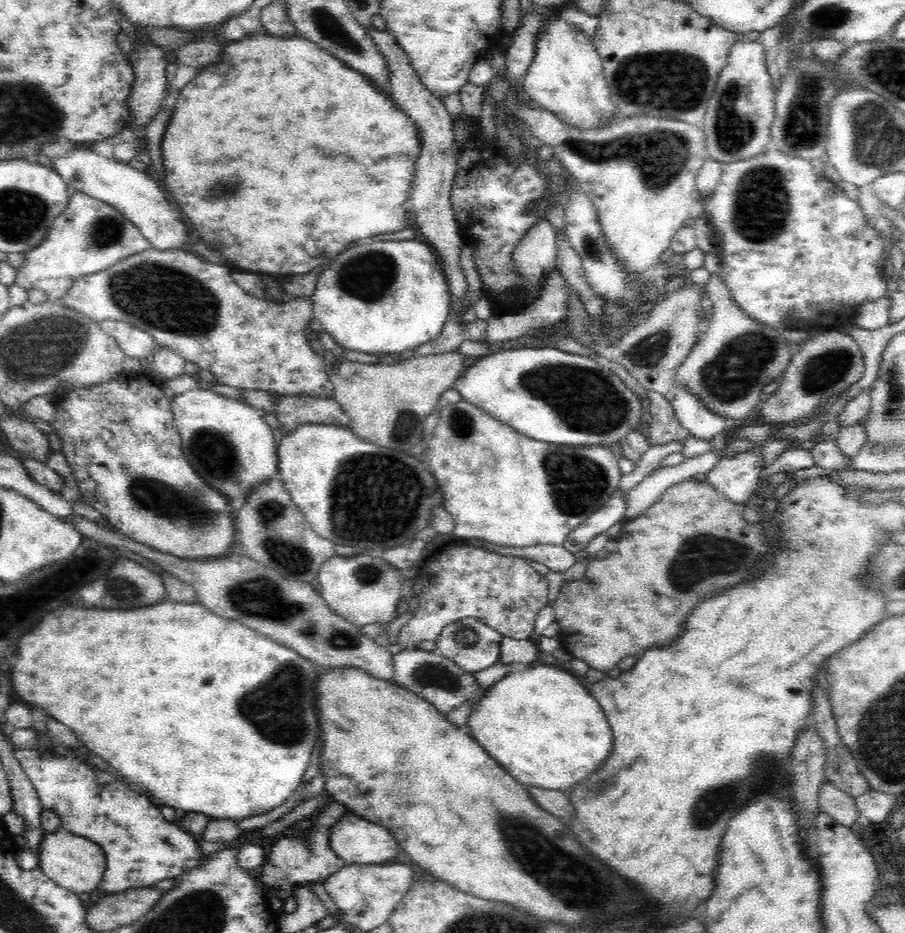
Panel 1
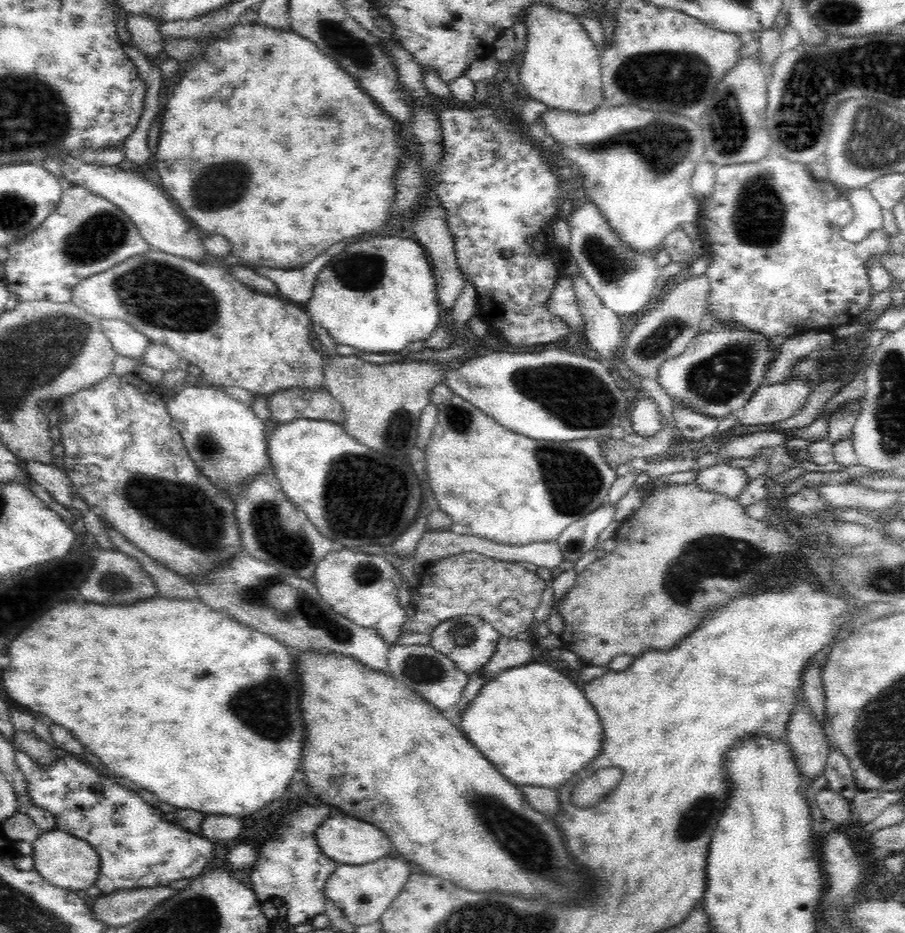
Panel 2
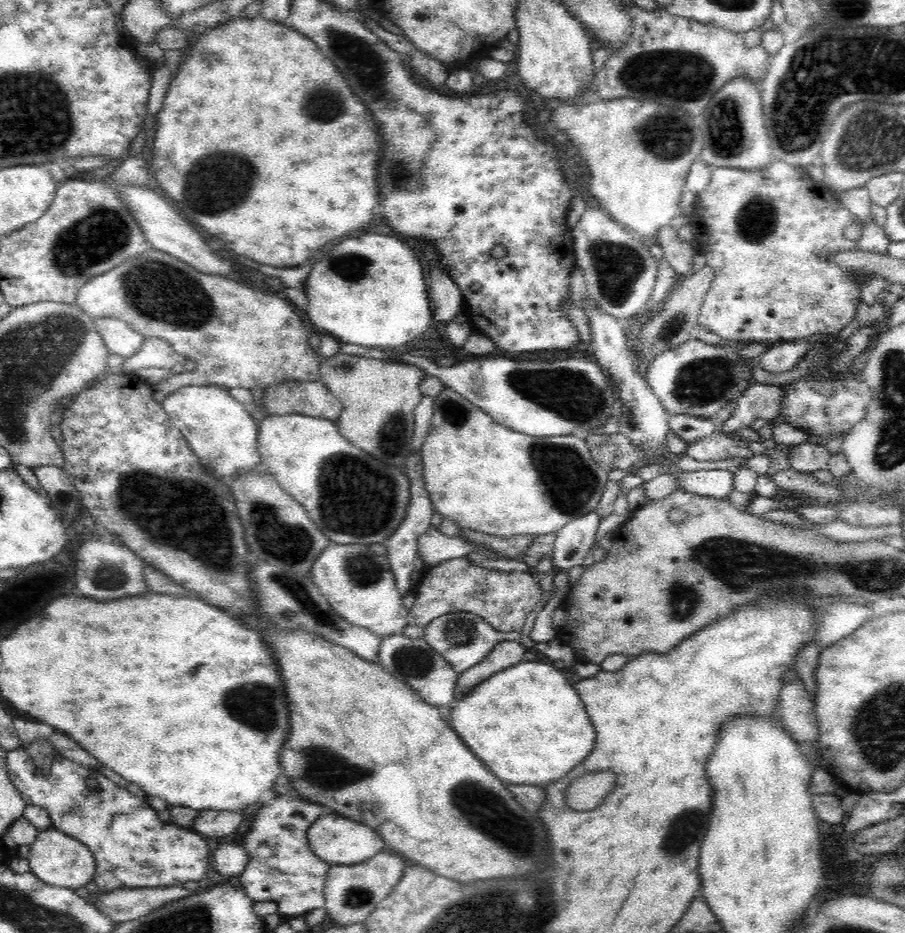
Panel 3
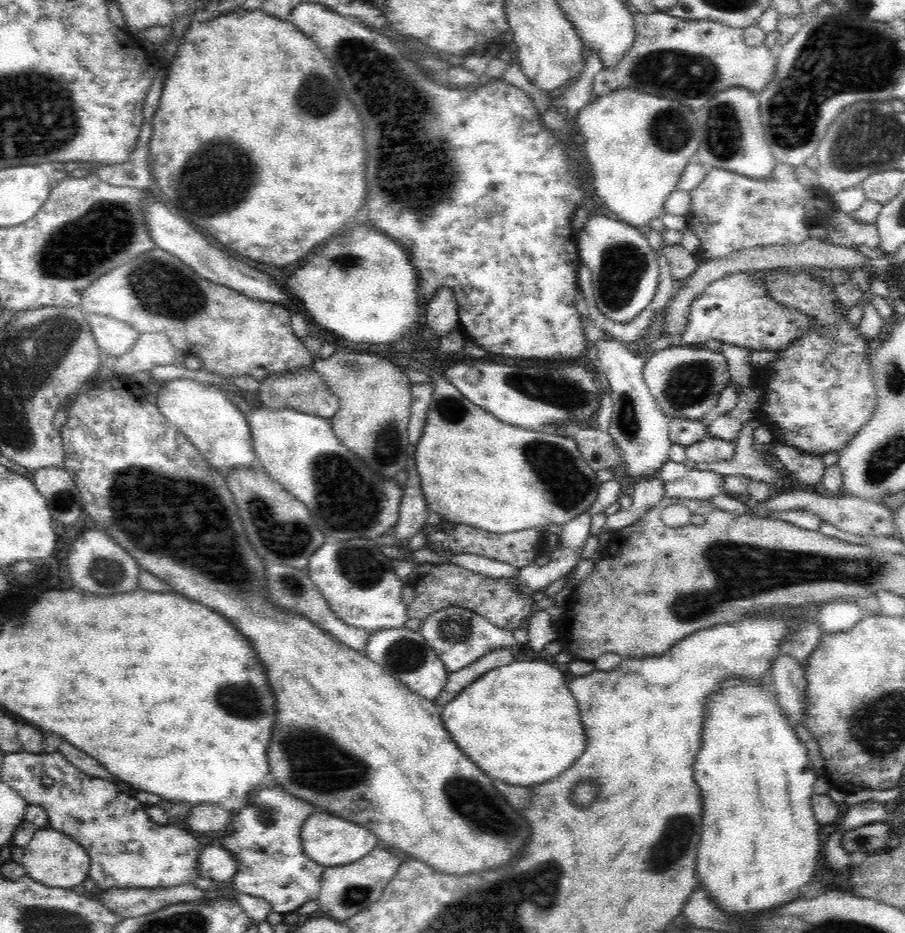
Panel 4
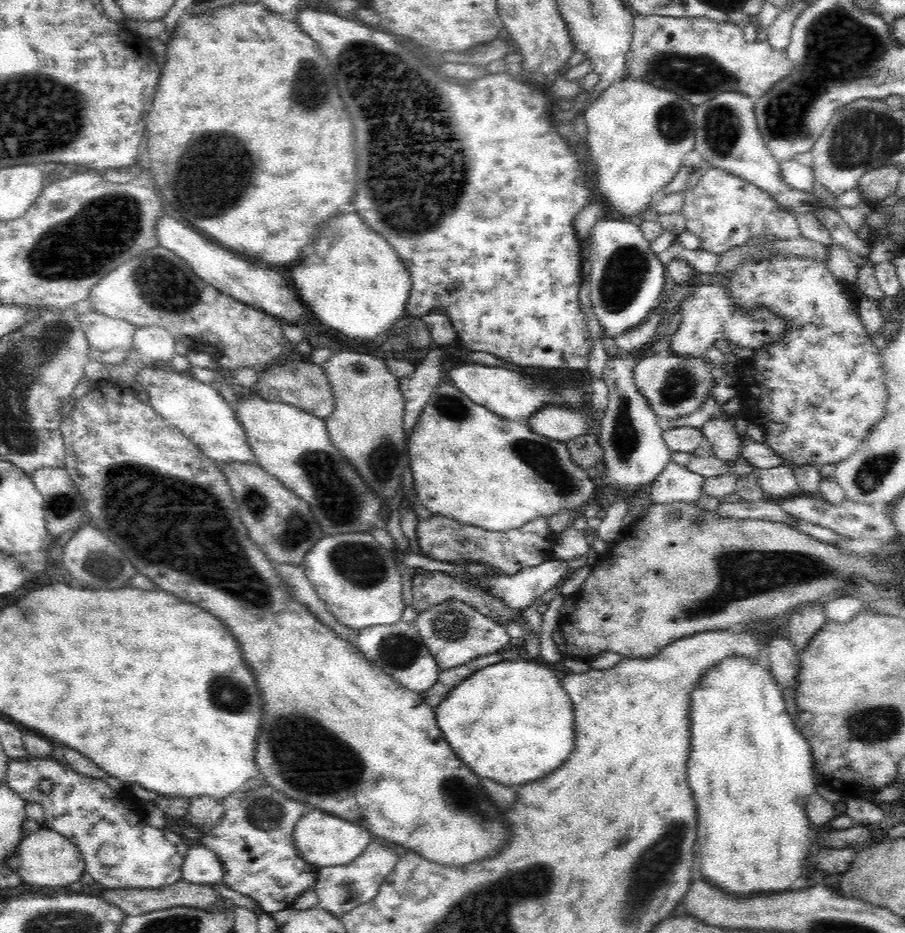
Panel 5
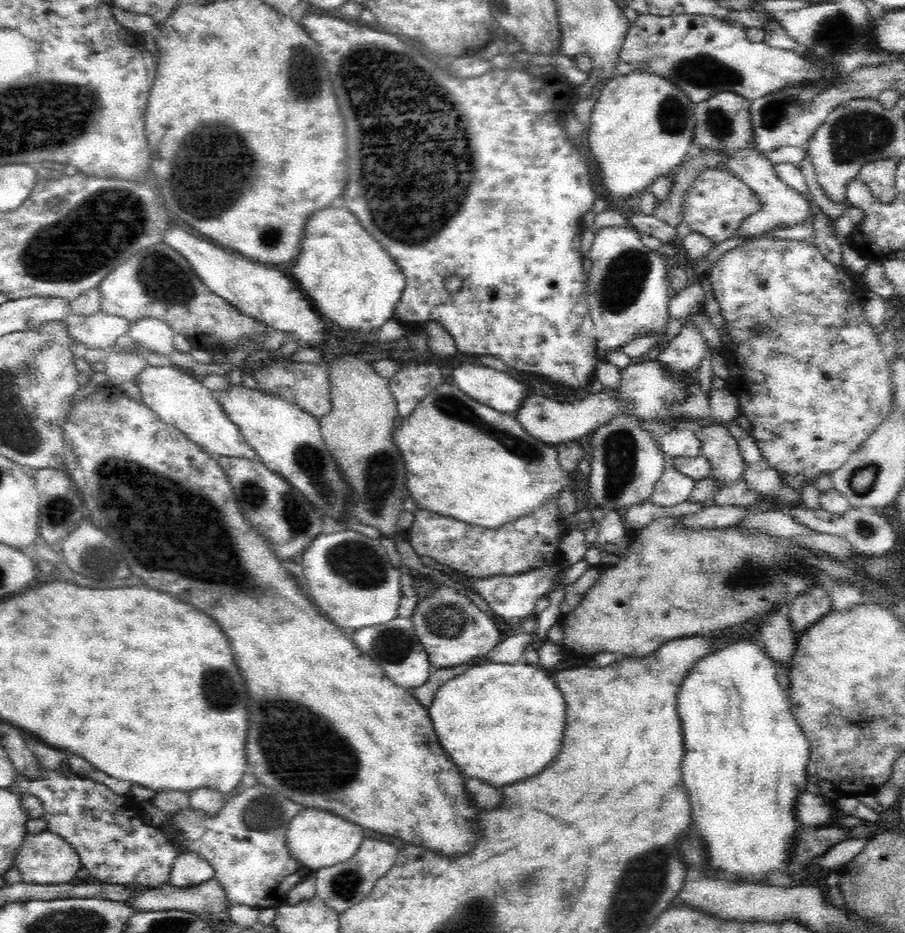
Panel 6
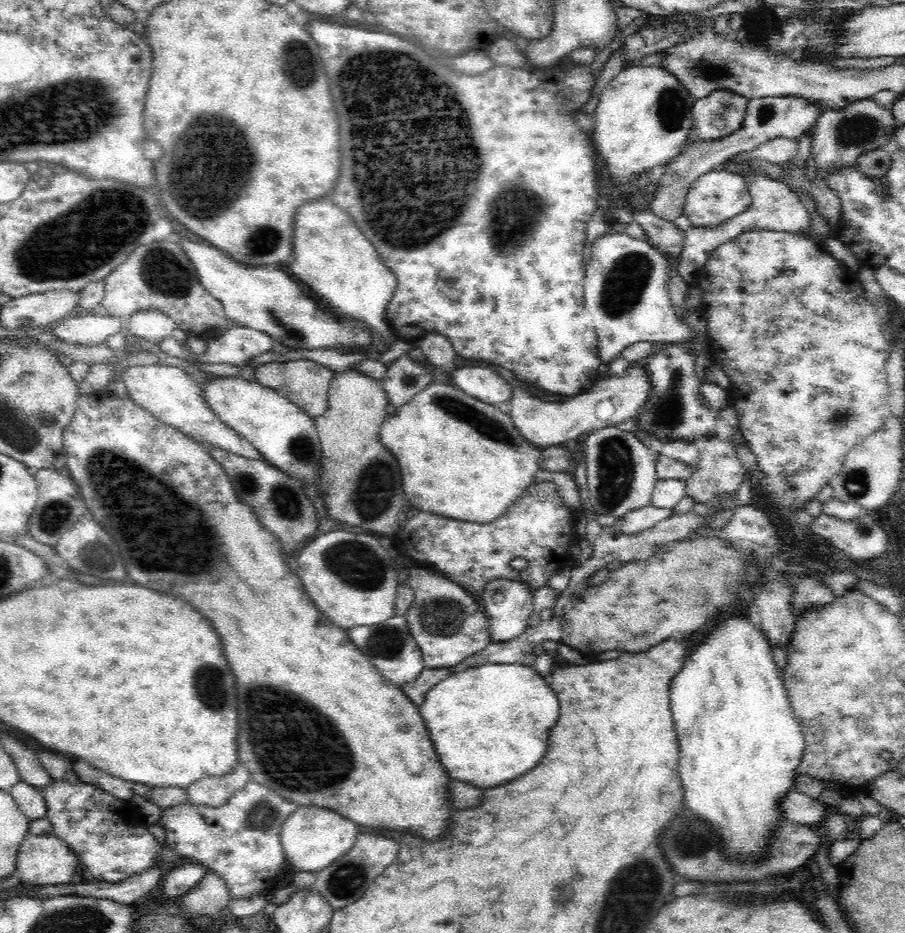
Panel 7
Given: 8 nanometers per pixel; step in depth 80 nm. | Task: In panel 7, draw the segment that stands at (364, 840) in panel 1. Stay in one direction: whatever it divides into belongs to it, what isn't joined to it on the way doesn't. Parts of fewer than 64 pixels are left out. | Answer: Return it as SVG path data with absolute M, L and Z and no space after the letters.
M298 805L297 810L284 822L280 832L280 842L289 868L298 871L318 872L337 862L358 838L358 826L339 813L320 806Z

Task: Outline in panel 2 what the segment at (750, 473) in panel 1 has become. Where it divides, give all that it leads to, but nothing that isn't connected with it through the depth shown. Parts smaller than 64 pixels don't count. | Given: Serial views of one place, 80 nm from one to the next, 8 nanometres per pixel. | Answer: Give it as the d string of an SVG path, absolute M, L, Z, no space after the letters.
M720 462L699 470L694 483L702 489L716 491L736 500L742 491L746 490L748 477L746 477L746 469Z

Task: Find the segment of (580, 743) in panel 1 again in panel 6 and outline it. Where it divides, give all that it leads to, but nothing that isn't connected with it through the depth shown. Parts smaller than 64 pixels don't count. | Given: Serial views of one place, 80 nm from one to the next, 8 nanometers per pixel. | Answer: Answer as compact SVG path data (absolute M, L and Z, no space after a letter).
M491 662L474 665L448 680L434 696L428 715L436 729L441 748L464 776L480 778L491 786L504 788L532 778L548 768L562 750L566 728L566 699L556 687L552 674L530 663Z

